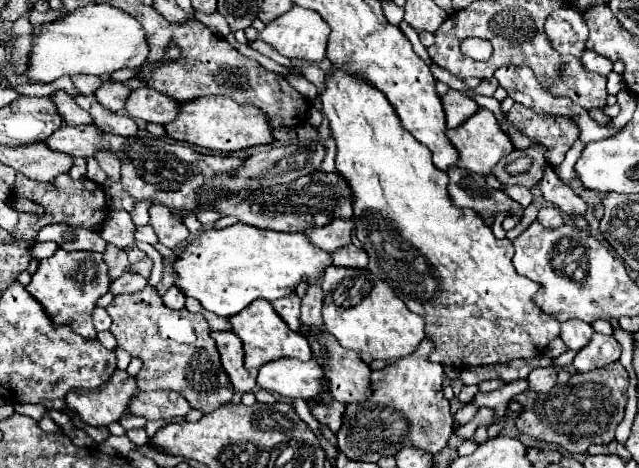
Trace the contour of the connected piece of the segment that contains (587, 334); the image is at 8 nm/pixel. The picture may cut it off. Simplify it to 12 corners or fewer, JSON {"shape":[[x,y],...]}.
{"shape":[[582,321],[562,323],[562,341],[580,351],[594,329]]}

